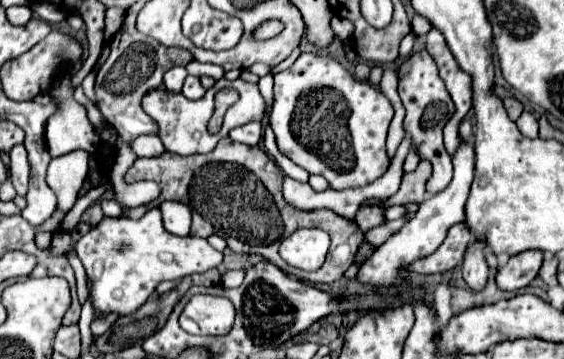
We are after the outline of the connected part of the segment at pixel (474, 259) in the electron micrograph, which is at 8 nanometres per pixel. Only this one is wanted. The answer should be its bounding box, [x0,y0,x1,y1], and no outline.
[463,241,489,291]

